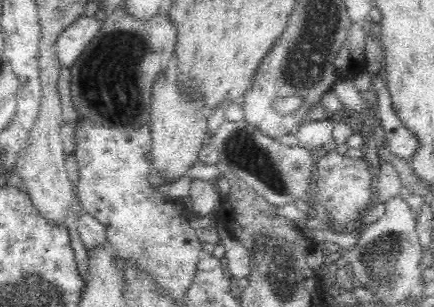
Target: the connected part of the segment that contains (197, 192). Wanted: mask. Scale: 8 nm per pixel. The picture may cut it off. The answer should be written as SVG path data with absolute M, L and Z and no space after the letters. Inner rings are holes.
M194 179L190 184L190 191L186 198L188 209L197 217L212 217L213 211L221 201L221 194L215 182Z

